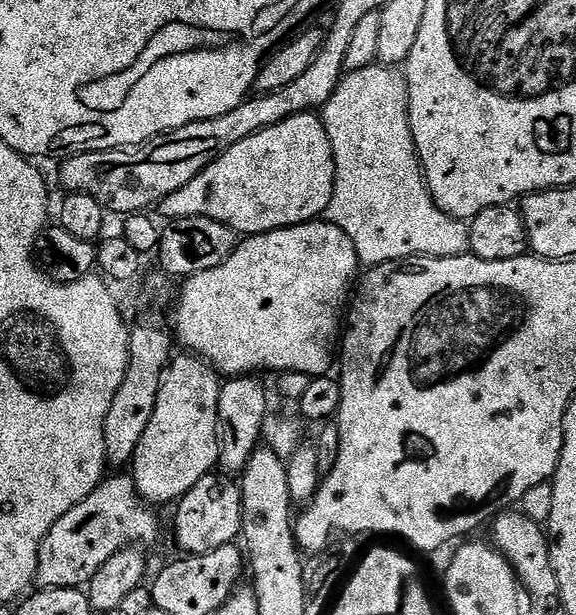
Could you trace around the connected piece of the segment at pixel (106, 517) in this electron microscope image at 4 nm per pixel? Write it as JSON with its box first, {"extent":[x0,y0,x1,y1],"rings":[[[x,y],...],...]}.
{"extent":[35,472,159,590],"rings":[[[119,472],[116,474],[119,474],[116,478],[108,477],[100,482],[97,489],[88,498],[81,500],[81,504],[69,508],[69,512],[65,512],[65,516],[61,516],[61,520],[57,520],[57,524],[53,524],[49,536],[45,536],[45,540],[41,544],[41,552],[37,560],[35,582],[40,587],[48,590],[53,588],[74,590],[86,587],[87,583],[93,580],[93,576],[97,576],[97,572],[105,564],[105,560],[109,560],[109,556],[117,556],[117,552],[134,547],[136,544],[143,544],[139,542],[158,540],[159,522],[155,519],[156,511],[140,498],[135,487],[135,479],[131,477],[130,473]]]}

